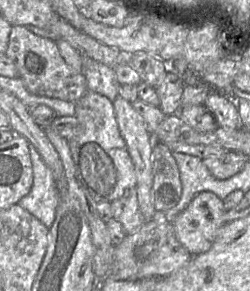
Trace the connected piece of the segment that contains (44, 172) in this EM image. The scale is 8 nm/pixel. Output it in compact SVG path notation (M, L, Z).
M29 144L33 183L29 193L17 205L27 210L47 228L52 226L59 203L57 184L49 167L35 147Z

